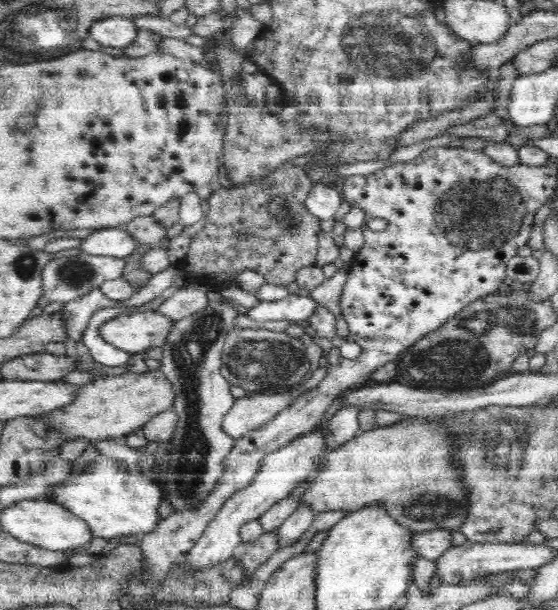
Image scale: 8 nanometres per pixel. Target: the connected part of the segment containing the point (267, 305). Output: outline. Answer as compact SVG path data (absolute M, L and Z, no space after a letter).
M293 294L282 301L260 301L253 309L242 310L247 317L256 321L289 321L297 324L309 320L318 304L311 297L295 296Z

